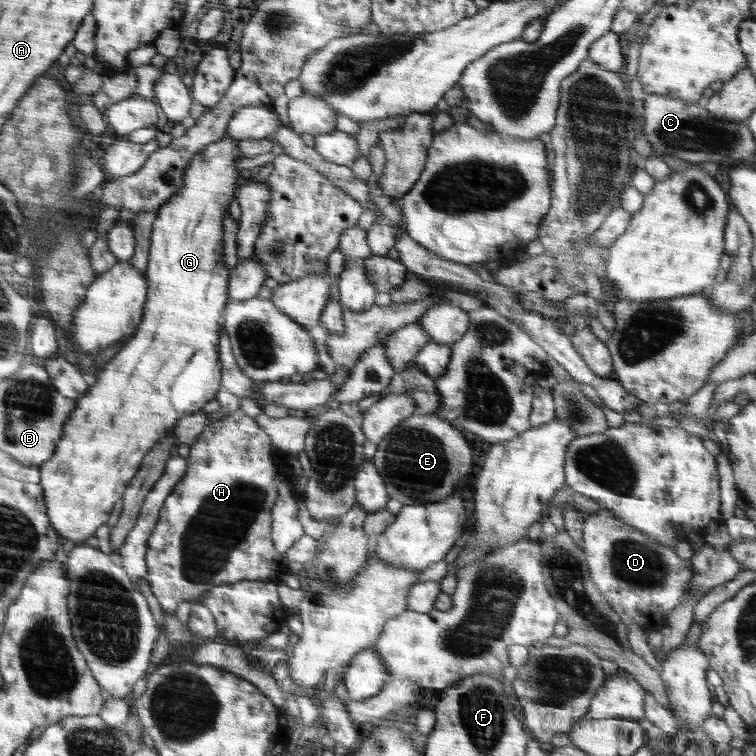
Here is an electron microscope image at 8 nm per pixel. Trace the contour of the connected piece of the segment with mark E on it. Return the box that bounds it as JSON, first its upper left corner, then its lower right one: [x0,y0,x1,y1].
[374,413,473,505]

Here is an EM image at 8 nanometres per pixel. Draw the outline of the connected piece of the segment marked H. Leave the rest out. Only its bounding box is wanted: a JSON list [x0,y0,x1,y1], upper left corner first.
[145,407,291,614]

